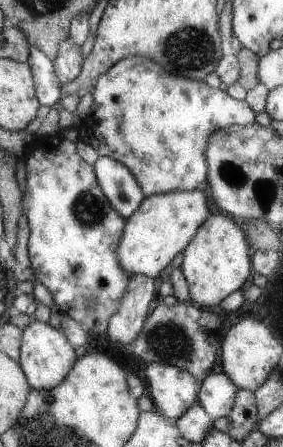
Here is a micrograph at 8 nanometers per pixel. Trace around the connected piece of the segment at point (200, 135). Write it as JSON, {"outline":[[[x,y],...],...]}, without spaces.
{"outline":[[[142,56],[121,59],[97,81],[93,104],[84,117],[88,143],[99,156],[110,156],[127,165],[147,197],[177,191],[202,190],[209,193],[207,149],[212,134],[226,126],[250,125],[256,121],[257,113],[245,100],[238,101],[202,80],[168,73],[157,61]]]}

